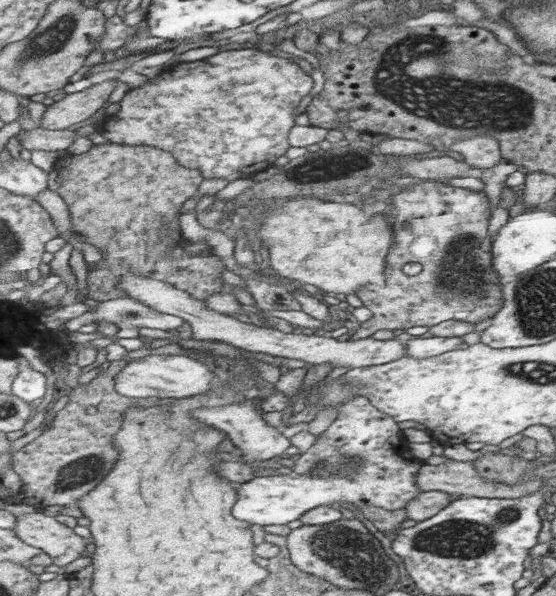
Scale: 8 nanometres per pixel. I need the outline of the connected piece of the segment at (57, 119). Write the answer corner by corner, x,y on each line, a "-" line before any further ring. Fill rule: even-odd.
107,79
85,90
69,93
60,101
50,102
39,126
49,130
63,130
87,120
97,110
101,110
119,83
116,79

